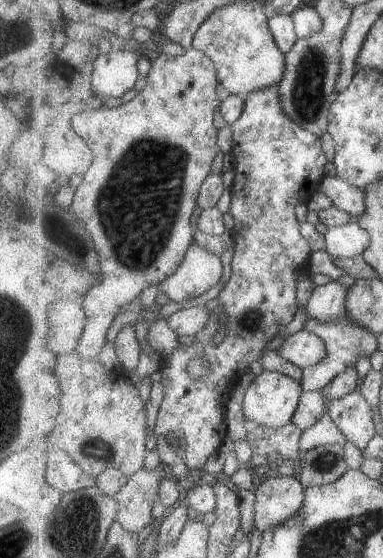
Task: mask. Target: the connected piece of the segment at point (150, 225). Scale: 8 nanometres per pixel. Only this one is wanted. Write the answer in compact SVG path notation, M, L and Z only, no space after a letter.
M195 47L186 50L182 56L172 56L164 53L159 54L156 61L153 63L151 70L147 76L147 84L141 90L136 98L123 104L121 107L109 109L107 107L100 110L89 110L72 119L73 127L88 141L88 144L93 148L96 153L97 159L92 165L93 169L85 174L85 183L80 185L81 189L77 189L75 203L73 204L72 211L77 214L77 217L86 223L89 231L94 237L97 251L99 252L102 261L102 273L104 280L95 286L83 299L88 313L88 324L86 325L83 337L81 338L78 354L81 354L88 360L97 360L101 355L101 351L107 345L107 337L109 331L117 319L117 315L121 312L121 307L127 303L139 300L140 295L149 286L161 286L166 279L169 279L186 261L186 255L190 251L190 247L195 242L195 227L193 227L193 213L197 209L198 199L202 193L202 187L205 185L207 178L210 177L213 171L213 163L219 157L219 136L220 129L215 129L216 113L219 111L220 106L224 101L225 93L222 90L220 79L218 78L218 67L215 60L207 55L207 52L201 51Z

